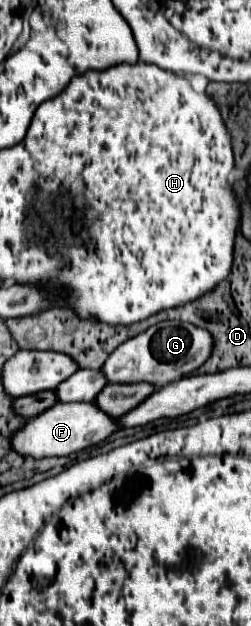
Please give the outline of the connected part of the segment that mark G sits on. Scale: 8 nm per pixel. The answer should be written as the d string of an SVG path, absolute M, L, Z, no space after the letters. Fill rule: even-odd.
M158 322L144 330L142 334L126 340L102 366L108 382L130 384L130 382L150 382L154 386L166 386L176 378L184 378L190 372L198 370L212 352L214 338L210 338L208 330L194 326L190 322Z

